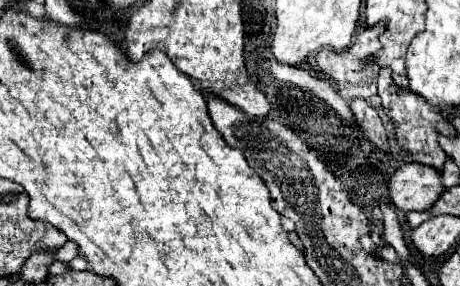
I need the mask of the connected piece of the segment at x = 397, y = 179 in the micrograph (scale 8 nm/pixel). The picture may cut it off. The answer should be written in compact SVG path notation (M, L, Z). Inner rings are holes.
M406 163L390 179L390 199L404 211L430 209L444 191L442 173L422 163Z

